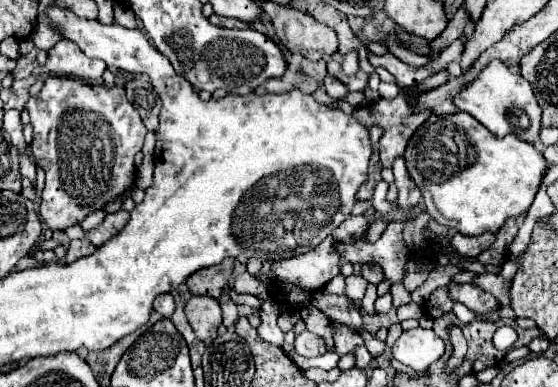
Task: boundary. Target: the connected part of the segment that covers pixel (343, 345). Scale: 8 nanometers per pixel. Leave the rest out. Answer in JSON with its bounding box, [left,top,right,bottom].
[328,318,362,356]

